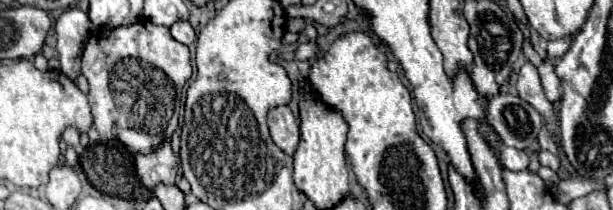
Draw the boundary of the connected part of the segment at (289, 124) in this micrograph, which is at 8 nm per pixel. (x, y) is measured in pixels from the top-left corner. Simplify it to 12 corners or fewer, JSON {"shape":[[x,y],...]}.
{"shape":[[288,106],[270,110],[274,144],[292,156],[300,126]]}

